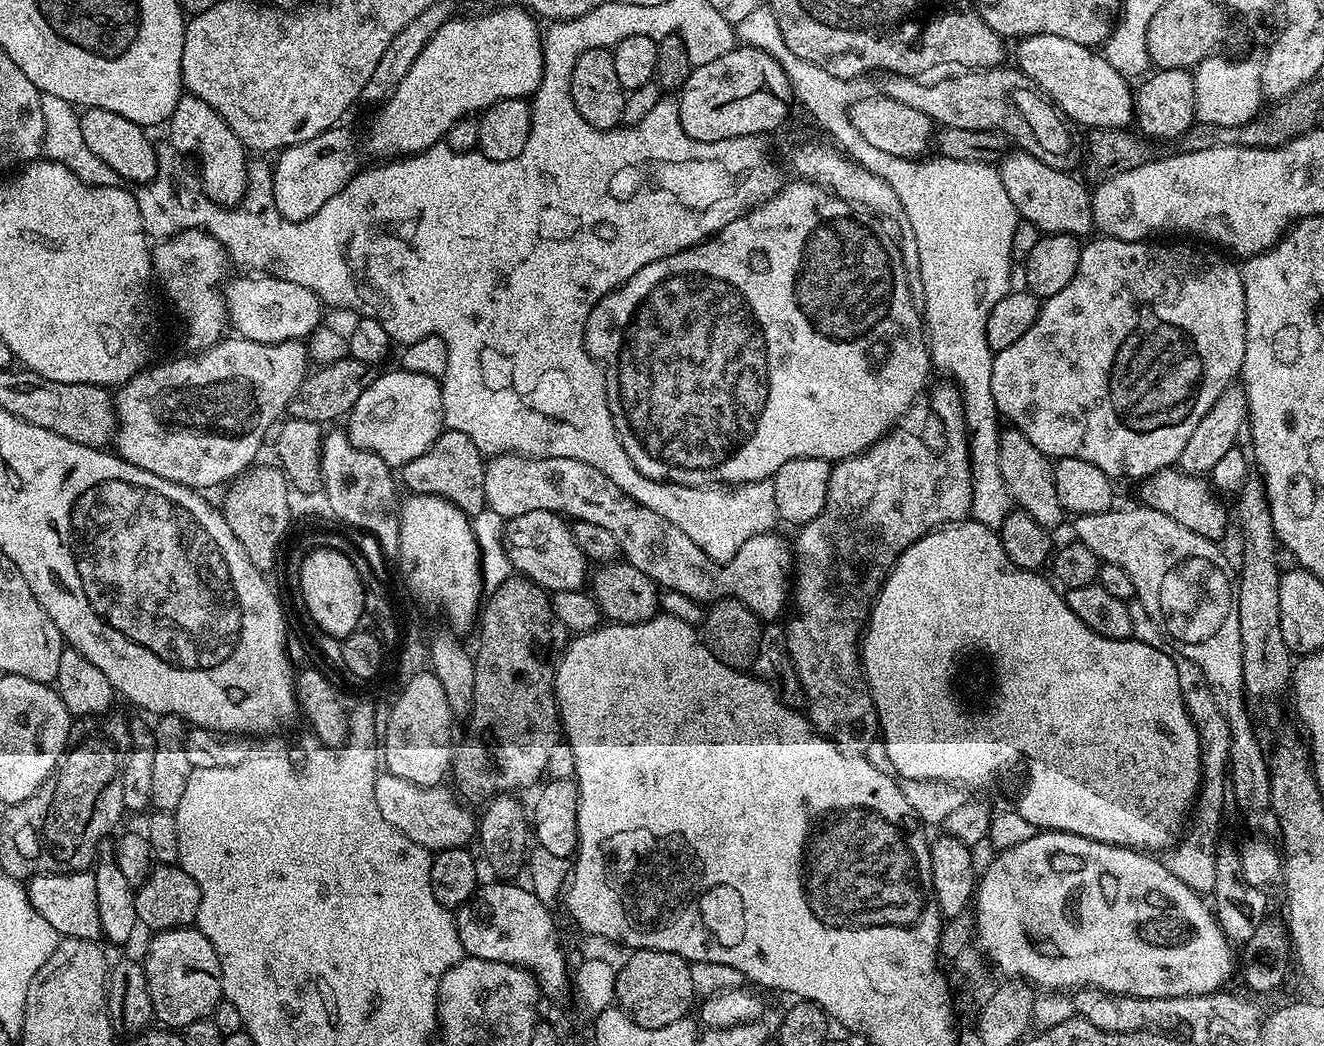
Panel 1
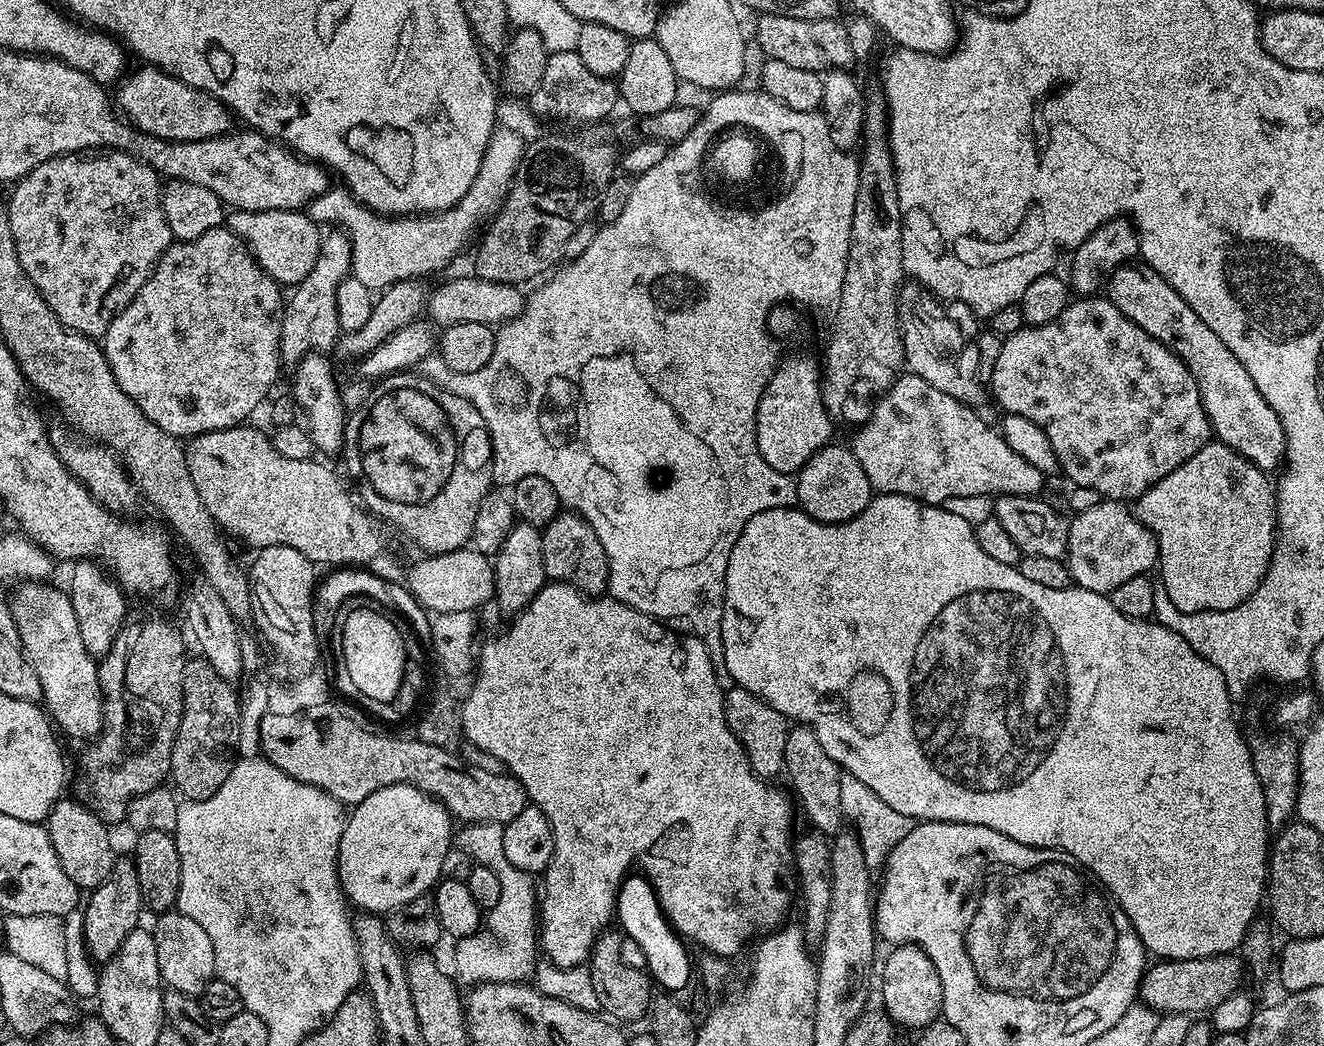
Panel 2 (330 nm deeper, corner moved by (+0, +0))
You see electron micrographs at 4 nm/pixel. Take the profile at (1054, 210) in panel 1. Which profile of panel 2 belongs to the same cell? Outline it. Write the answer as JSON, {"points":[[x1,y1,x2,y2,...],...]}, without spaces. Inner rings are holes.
{"points":[[1147,266,1117,268,1108,278,1106,285,1107,299,1130,322,1137,324,1150,338,1162,342,1190,370,1194,382,1200,388,1202,404,1208,415,1215,439,1221,444,1230,446,1265,474,1272,474,1285,463,1286,434,1282,430,1282,422,1278,414,1258,394,1258,386,1254,386,1254,378,1246,374,1246,366,1230,354,1230,346,1194,314,1194,310,1184,301,1182,294,1174,290]]}

